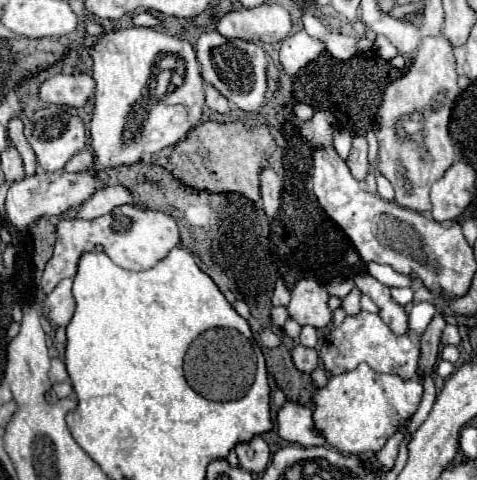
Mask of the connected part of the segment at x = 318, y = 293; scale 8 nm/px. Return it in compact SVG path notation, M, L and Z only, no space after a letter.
M300 279L292 289L292 301L288 303L290 317L300 325L312 325L324 329L332 321L328 313L328 291L314 279Z

